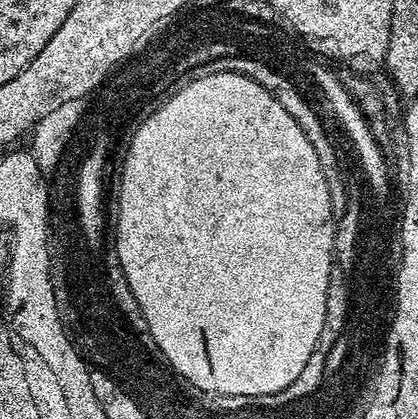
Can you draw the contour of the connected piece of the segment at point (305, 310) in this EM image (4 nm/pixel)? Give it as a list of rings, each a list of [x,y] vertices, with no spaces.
[[[223,70],[222,80],[204,74],[202,82],[200,74],[192,78],[185,88],[182,87],[177,87],[167,100],[141,121],[141,128],[134,132],[123,155],[123,167],[119,173],[120,213],[114,225],[120,259],[118,267],[145,316],[149,334],[175,371],[191,376],[196,384],[204,388],[219,389],[221,392],[274,394],[274,389],[298,378],[298,373],[302,366],[306,366],[318,342],[318,334],[322,334],[328,279],[334,265],[336,247],[337,221],[332,211],[330,190],[326,186],[318,154],[314,154],[314,146],[310,146],[310,138],[306,138],[302,126],[298,126],[295,117],[278,103],[271,92],[260,96],[260,106],[256,106],[248,102],[250,96],[246,96],[246,77]]]

